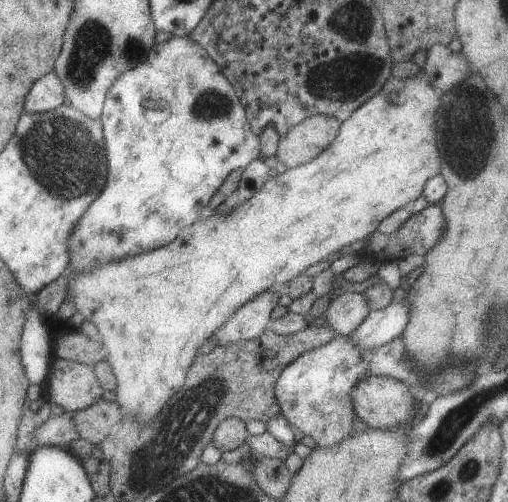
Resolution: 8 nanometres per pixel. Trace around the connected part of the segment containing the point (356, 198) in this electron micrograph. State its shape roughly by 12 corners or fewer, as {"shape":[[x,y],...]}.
{"shape":[[425,73],[163,249],[69,266],[143,426],[237,308],[440,173]]}

